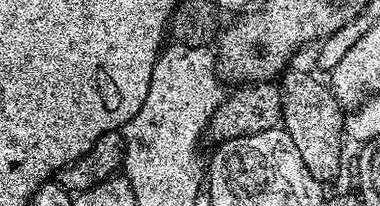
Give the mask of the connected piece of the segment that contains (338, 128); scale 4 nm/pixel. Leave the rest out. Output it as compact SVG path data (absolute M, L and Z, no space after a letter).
M291 68L280 79L283 97L281 124L290 134L291 141L298 148L306 169L321 183L337 177L342 163L342 141L344 142L344 109L332 93L331 86L324 84L310 74Z

